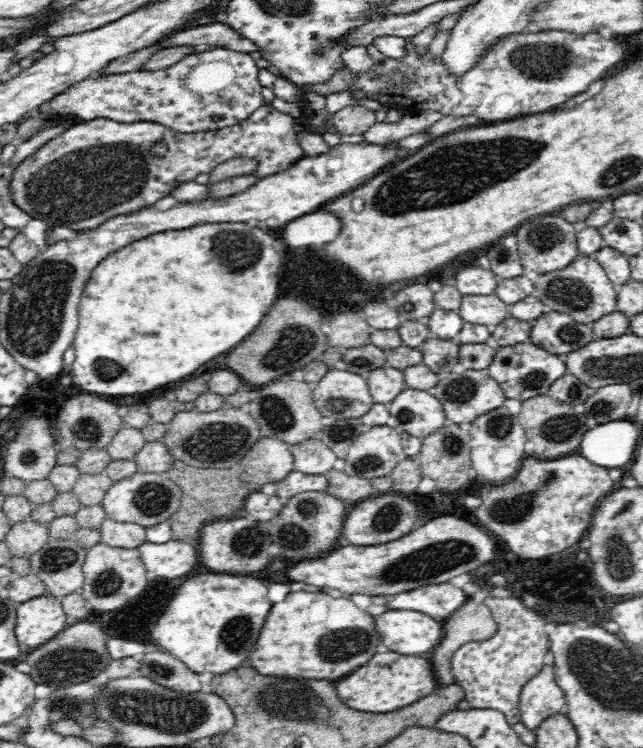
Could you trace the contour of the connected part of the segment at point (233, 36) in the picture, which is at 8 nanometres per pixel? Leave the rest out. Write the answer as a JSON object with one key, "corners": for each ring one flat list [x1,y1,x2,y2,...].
{"corners":[[218,23,196,27,196,30,180,32,172,36,163,48,172,48,172,46,188,46,209,44,213,47,224,47,240,52,254,52,258,47,252,42,242,38,233,28,226,23]]}

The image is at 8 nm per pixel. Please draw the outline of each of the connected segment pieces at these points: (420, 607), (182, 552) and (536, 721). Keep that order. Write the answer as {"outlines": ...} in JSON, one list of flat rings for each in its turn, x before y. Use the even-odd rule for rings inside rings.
{"outlines":[[[443,582,390,596,387,609,408,609,445,620,458,610,468,597,451,583]],[[174,539,164,544,146,541,139,546,139,551,145,569,160,578,186,576,200,564,195,543,182,543]],[[544,665,527,683,520,693,519,711,524,726,535,730,549,716,558,714,567,702,554,680,554,665]]]}

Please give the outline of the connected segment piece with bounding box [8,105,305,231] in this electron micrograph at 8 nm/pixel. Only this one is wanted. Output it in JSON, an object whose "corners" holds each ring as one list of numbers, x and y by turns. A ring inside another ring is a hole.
{"corners":[[262,105,246,120,231,127,190,134,178,133,167,126,148,121,136,121,126,125,114,120,97,118,71,123,61,134,16,165,10,180,8,196,26,215,30,215,32,219,42,220,46,227,54,229,57,226,64,226,70,230,87,231,112,217,128,214,132,210,158,202,160,198,168,195,168,190,174,182,194,181,199,174,210,172,216,165,232,158,257,158,259,165,254,173,258,179,286,170,298,158,305,156,292,124,294,117,276,110,272,105],[156,140,164,140,168,144,168,152,161,159,154,159,150,155,150,144]]}

